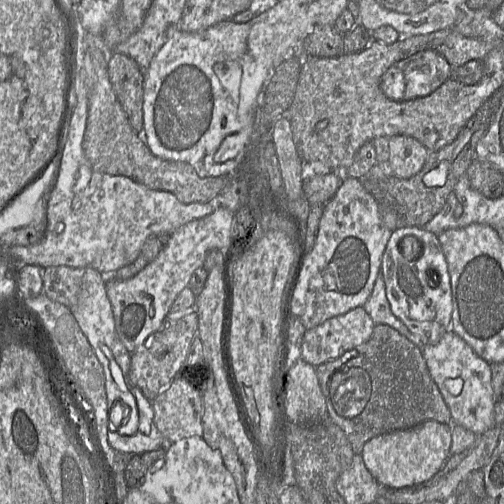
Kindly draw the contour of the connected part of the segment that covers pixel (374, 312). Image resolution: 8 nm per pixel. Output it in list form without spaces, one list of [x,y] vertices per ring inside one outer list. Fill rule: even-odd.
[[[381,271],[377,275],[371,295],[364,303],[363,308],[370,315],[375,324],[389,325],[420,349],[423,347],[419,337],[411,332],[406,325],[392,313],[386,296],[386,286]]]

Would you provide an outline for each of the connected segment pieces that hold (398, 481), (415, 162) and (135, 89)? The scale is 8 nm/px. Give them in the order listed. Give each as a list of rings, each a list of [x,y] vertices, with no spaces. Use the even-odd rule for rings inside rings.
[[[434,420],[413,428],[376,436],[364,445],[362,459],[379,485],[390,488],[413,487],[430,480],[449,458],[451,426]]]
[[[394,135],[387,138],[390,149],[387,167],[391,174],[397,178],[408,179],[419,173],[430,151],[411,136]]]
[[[113,52],[108,61],[108,76],[129,124],[138,133],[143,129],[144,76],[131,57]]]

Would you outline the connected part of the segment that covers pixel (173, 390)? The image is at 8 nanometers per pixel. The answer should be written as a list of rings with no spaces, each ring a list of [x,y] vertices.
[[[180,376],[151,401],[154,423],[166,443],[203,435],[203,399],[198,391]]]

